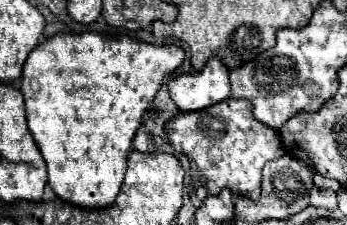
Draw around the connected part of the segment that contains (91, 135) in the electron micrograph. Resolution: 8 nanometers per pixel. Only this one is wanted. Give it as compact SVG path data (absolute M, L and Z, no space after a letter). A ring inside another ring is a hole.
M101 33L53 35L29 53L21 77L27 125L47 163L48 184L57 197L89 209L103 209L115 203L123 185L131 141L143 113L163 79L183 63L183 57L185 53L177 45L149 45L127 35L111 37Z

